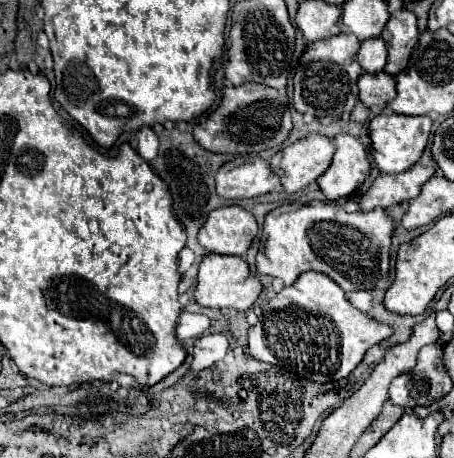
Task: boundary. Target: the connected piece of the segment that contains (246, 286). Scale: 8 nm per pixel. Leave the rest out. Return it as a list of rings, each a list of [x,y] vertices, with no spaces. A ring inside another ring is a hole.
[[[207,254],[199,264],[195,300],[207,308],[235,308],[235,310],[249,310],[253,302],[259,298],[263,286],[257,276],[251,274],[247,262],[241,256],[221,256],[221,254]]]

